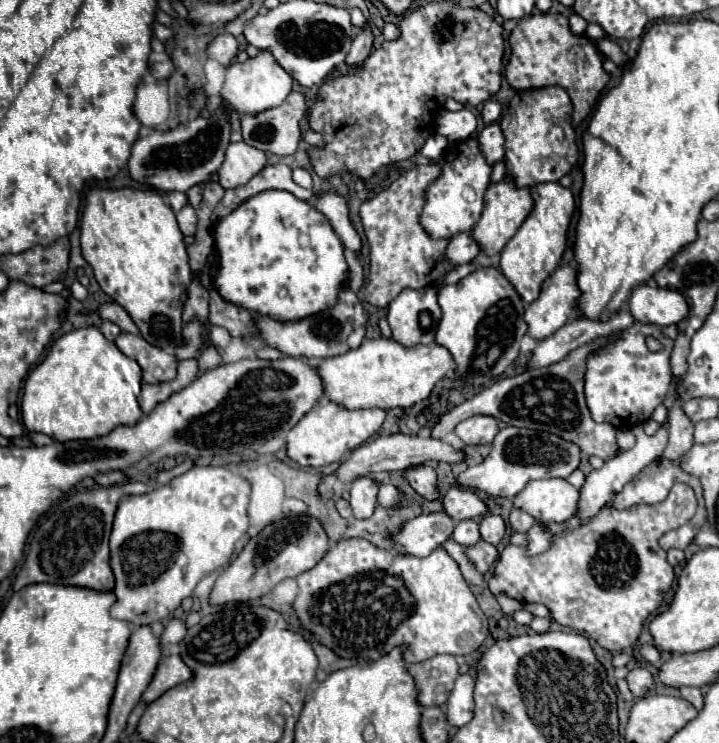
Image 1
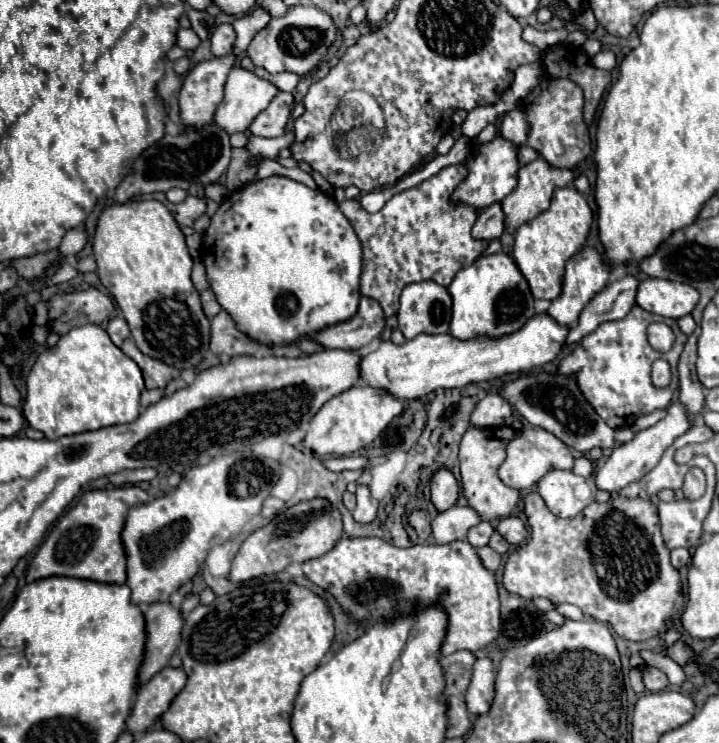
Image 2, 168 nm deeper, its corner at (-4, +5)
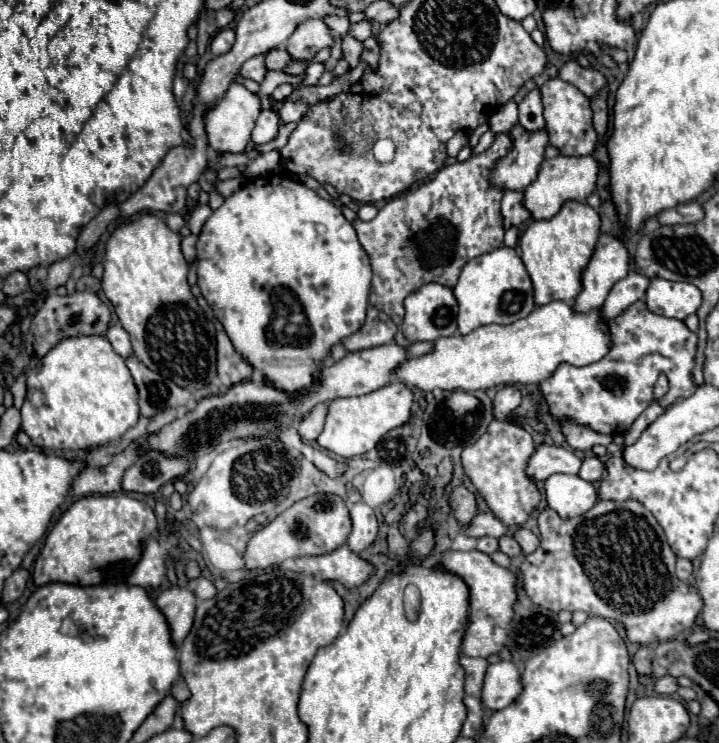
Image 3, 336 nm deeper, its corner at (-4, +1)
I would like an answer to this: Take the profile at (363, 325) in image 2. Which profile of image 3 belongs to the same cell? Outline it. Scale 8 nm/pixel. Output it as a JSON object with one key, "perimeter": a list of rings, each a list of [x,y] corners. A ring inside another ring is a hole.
{"perimeter":[[[370,308],[364,326],[356,334],[348,336],[342,344],[346,346],[348,352],[376,348],[376,346],[392,342],[396,330],[398,330],[398,326],[390,320],[388,314],[384,314],[384,312],[376,310],[376,308]]]}

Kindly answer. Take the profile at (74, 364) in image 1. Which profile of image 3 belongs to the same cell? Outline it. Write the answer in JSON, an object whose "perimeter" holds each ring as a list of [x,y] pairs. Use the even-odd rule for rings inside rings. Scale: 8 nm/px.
{"perimeter":[[[78,336],[56,344],[40,360],[40,366],[27,374],[26,397],[20,412],[24,432],[30,436],[32,442],[42,444],[50,450],[94,450],[118,440],[128,428],[138,422],[138,388],[132,380],[132,374],[128,372],[124,358],[112,350],[110,342],[104,336]]]}

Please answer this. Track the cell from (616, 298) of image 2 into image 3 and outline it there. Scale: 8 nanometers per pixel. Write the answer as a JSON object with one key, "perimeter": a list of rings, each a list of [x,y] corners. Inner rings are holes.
{"perimeter":[[[632,272],[620,282],[616,282],[602,306],[604,318],[612,320],[620,316],[620,312],[624,312],[624,308],[628,308],[630,304],[634,304],[636,300],[642,300],[646,296],[648,284],[650,284],[650,278],[646,278],[640,272]]]}

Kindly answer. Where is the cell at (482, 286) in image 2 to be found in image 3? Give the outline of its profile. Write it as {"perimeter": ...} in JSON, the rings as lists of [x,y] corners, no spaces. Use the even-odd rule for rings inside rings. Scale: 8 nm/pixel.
{"perimeter":[[[500,246],[476,260],[470,260],[458,278],[454,288],[454,296],[458,300],[458,332],[470,334],[472,330],[486,324],[512,324],[520,318],[526,318],[534,310],[534,292],[532,280],[516,254],[514,248]]]}

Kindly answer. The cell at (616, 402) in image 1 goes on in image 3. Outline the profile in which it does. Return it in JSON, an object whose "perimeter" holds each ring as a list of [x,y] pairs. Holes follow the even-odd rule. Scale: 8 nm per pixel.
{"perimeter":[[[638,300],[610,320],[610,336],[612,348],[602,360],[582,368],[560,364],[558,370],[540,384],[548,412],[558,422],[588,426],[594,432],[610,436],[624,434],[642,410],[654,402],[654,384],[660,372],[664,372],[670,382],[668,392],[658,400],[660,406],[668,408],[678,398],[688,398],[696,392],[692,370],[698,336],[688,330],[682,320],[658,316],[646,308],[644,300]]]}

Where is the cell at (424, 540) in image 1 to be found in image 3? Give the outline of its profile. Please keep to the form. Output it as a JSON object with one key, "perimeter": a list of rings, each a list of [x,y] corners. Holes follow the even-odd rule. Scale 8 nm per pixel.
{"perimeter":[[[488,512],[488,514],[476,516],[476,520],[472,520],[472,524],[466,528],[466,534],[474,538],[480,538],[480,536],[502,538],[504,534],[508,534],[508,524],[504,524],[492,512]]]}

